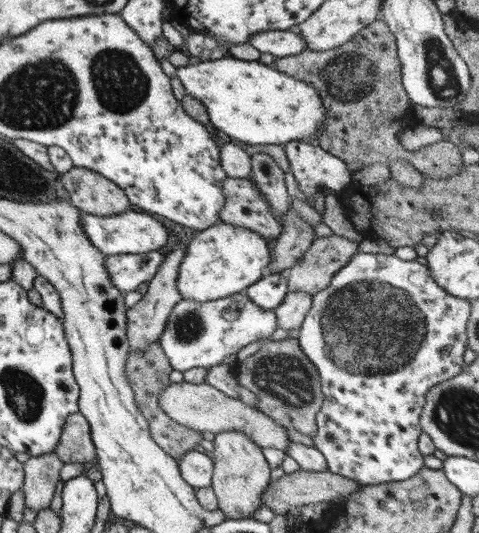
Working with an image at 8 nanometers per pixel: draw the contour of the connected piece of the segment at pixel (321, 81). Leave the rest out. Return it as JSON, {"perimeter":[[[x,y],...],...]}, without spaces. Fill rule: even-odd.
{"perimeter":[[[380,17],[341,46],[323,52],[303,51],[288,57],[276,57],[275,70],[309,82],[318,91],[326,110],[326,121],[316,134],[317,143],[345,163],[362,162],[365,167],[398,160],[413,166],[429,179],[447,179],[462,170],[463,150],[447,137],[418,151],[409,152],[399,142],[399,133],[416,124],[413,106],[403,88],[396,38]]]}

